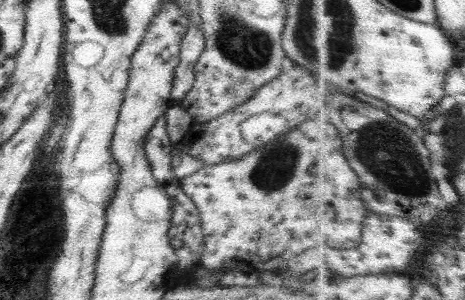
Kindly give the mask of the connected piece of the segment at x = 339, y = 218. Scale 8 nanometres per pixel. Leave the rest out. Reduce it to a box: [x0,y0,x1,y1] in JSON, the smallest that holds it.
[179,117,374,273]

